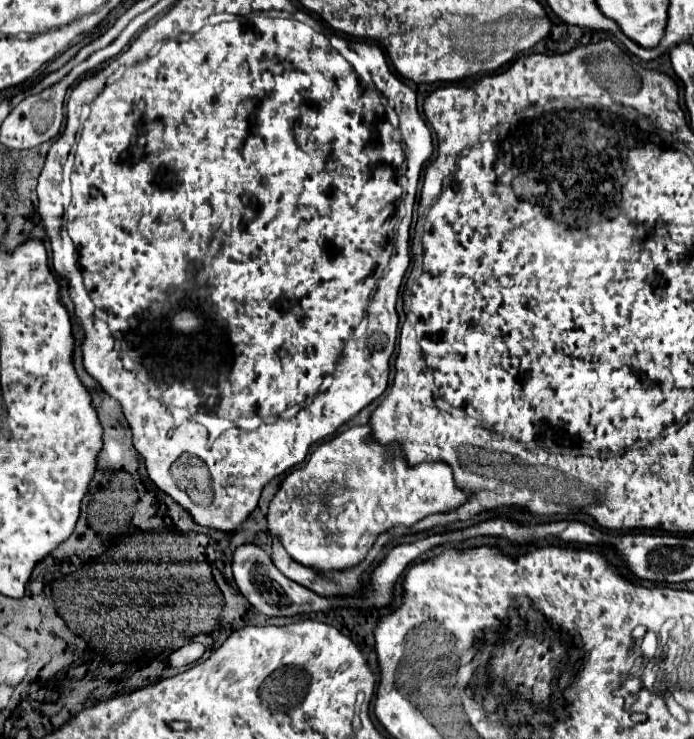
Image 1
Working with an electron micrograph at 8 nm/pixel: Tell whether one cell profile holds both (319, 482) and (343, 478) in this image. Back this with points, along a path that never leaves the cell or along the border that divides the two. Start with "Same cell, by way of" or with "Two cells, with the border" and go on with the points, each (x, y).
Same cell, by way of (332, 486)

